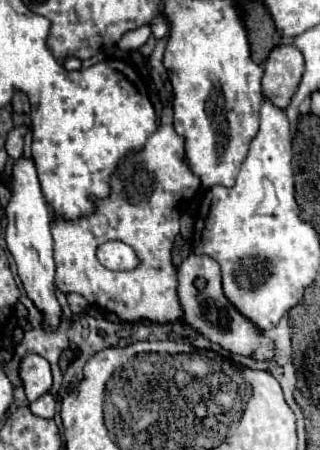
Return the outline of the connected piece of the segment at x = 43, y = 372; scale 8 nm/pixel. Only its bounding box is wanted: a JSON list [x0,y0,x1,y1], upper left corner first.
[19,355,51,401]

